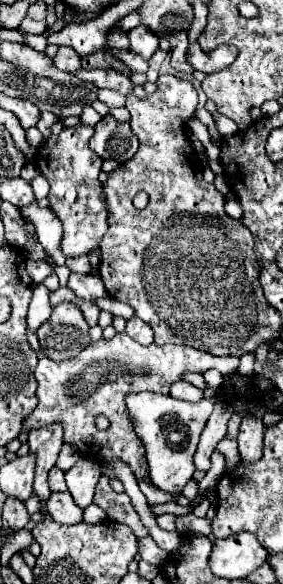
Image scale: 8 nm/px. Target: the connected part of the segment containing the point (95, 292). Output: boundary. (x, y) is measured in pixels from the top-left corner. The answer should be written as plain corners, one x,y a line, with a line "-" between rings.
71,272
69,274
69,280
67,280
67,286
79,296
79,298
85,298
85,300
97,300
97,298
103,298
107,296
107,290
101,282
99,276
85,276
85,274
77,274
77,272

